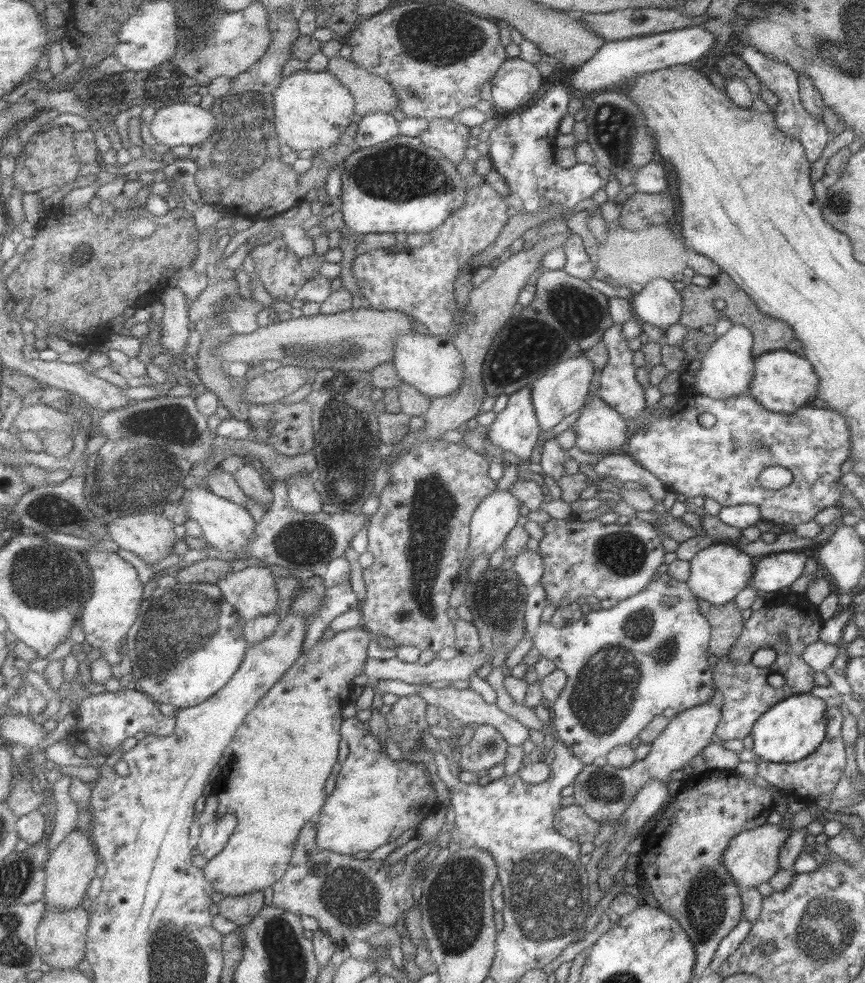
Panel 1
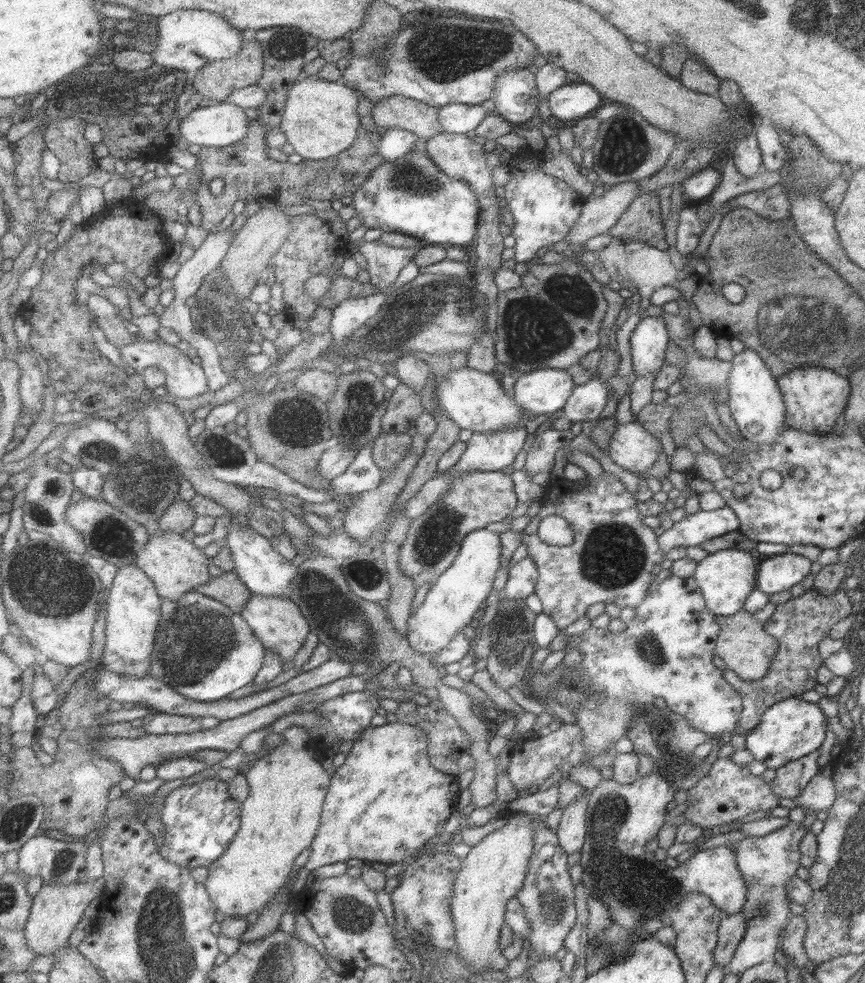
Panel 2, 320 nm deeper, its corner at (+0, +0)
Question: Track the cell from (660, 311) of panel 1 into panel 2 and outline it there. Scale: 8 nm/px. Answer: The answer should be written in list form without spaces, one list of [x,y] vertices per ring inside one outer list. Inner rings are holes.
[[[661,315],[638,322],[629,336],[632,372],[636,377],[654,374],[662,367],[669,342]]]

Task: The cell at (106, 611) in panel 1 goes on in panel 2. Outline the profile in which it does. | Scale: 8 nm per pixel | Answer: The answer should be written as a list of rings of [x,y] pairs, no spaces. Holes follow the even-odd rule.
[[[128,564],[118,568],[110,588],[108,600],[108,627],[106,650],[102,666],[110,672],[127,677],[145,678],[151,673],[151,654],[155,652],[160,622],[162,622],[162,604],[164,598],[159,594],[155,581],[138,565]]]

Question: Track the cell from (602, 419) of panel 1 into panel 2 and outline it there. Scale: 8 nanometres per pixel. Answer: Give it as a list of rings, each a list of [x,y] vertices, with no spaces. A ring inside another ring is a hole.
[[[632,420],[616,425],[606,454],[617,466],[640,475],[655,464],[662,447],[661,442],[651,435],[649,427]]]

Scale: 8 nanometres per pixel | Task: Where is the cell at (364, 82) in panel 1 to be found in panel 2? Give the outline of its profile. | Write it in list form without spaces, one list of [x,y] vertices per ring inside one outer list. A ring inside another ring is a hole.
[[[395,95],[373,103],[371,114],[374,122],[385,129],[402,128],[428,141],[444,132],[441,109],[411,97]]]

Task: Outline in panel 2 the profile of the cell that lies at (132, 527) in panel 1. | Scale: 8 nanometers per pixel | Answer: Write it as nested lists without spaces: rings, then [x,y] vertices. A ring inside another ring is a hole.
[[[163,531],[161,537],[151,535],[150,543],[143,549],[137,560],[138,567],[155,581],[159,594],[167,600],[179,600],[188,592],[195,591],[212,579],[209,572],[211,560],[204,549],[199,548],[193,540],[186,540],[178,532]]]

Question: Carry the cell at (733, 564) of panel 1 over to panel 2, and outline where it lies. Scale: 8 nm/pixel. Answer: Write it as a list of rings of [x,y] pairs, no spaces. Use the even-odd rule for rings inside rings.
[[[735,549],[708,553],[697,562],[694,575],[707,610],[716,616],[731,616],[742,609],[749,593],[756,588],[755,560],[748,551]]]

